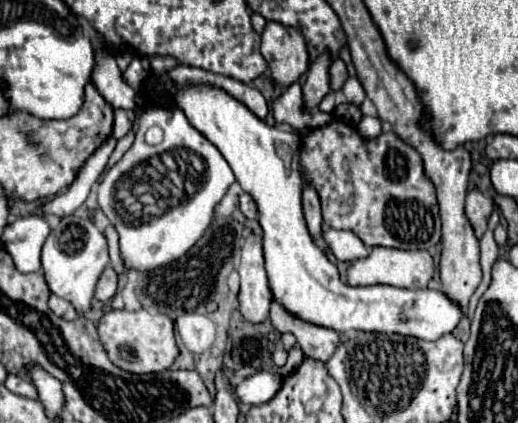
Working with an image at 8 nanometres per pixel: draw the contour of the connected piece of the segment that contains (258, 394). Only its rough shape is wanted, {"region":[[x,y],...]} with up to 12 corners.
{"region":[[260,371],[236,387],[236,397],[262,405],[282,387],[282,375]]}

